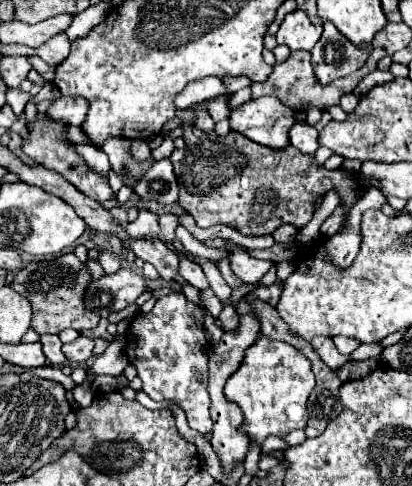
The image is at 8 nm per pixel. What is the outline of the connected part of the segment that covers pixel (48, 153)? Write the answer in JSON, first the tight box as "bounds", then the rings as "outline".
{"bounds":[22,113,114,201],"outline":[[[46,113],[36,115],[36,121],[32,123],[32,127],[28,127],[28,137],[26,141],[22,141],[22,151],[34,159],[38,165],[44,165],[46,169],[54,169],[58,171],[62,177],[66,177],[72,185],[76,185],[76,189],[80,189],[84,195],[96,199],[96,201],[106,201],[114,197],[114,191],[108,185],[108,179],[102,177],[100,173],[96,173],[94,169],[90,169],[86,165],[86,161],[76,153],[74,143],[68,141],[66,137],[66,123],[52,119]]]}

